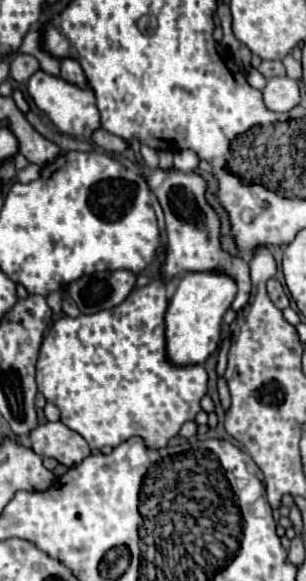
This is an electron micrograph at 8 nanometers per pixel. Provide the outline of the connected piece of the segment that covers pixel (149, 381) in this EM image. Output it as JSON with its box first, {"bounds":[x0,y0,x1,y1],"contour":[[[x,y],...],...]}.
{"bounds":[37,280,207,448],"contour":[[[159,280],[149,282],[143,288],[135,288],[127,300],[111,310],[101,310],[97,314],[81,314],[77,318],[69,318],[69,316],[61,316],[59,320],[53,322],[53,326],[49,328],[49,334],[43,340],[41,346],[41,354],[39,354],[39,362],[37,362],[37,386],[39,392],[47,398],[47,402],[53,402],[59,410],[61,410],[61,422],[71,428],[73,432],[81,434],[85,438],[85,442],[89,444],[89,448],[103,448],[103,446],[119,446],[125,440],[129,440],[131,436],[141,436],[145,438],[149,448],[163,448],[167,446],[169,438],[179,434],[181,426],[187,420],[193,420],[197,416],[197,412],[201,410],[201,398],[207,392],[207,372],[203,366],[185,366],[185,368],[175,368],[167,362],[165,358],[165,324],[163,324],[163,316],[167,310],[167,294],[165,294],[165,284]]]}

